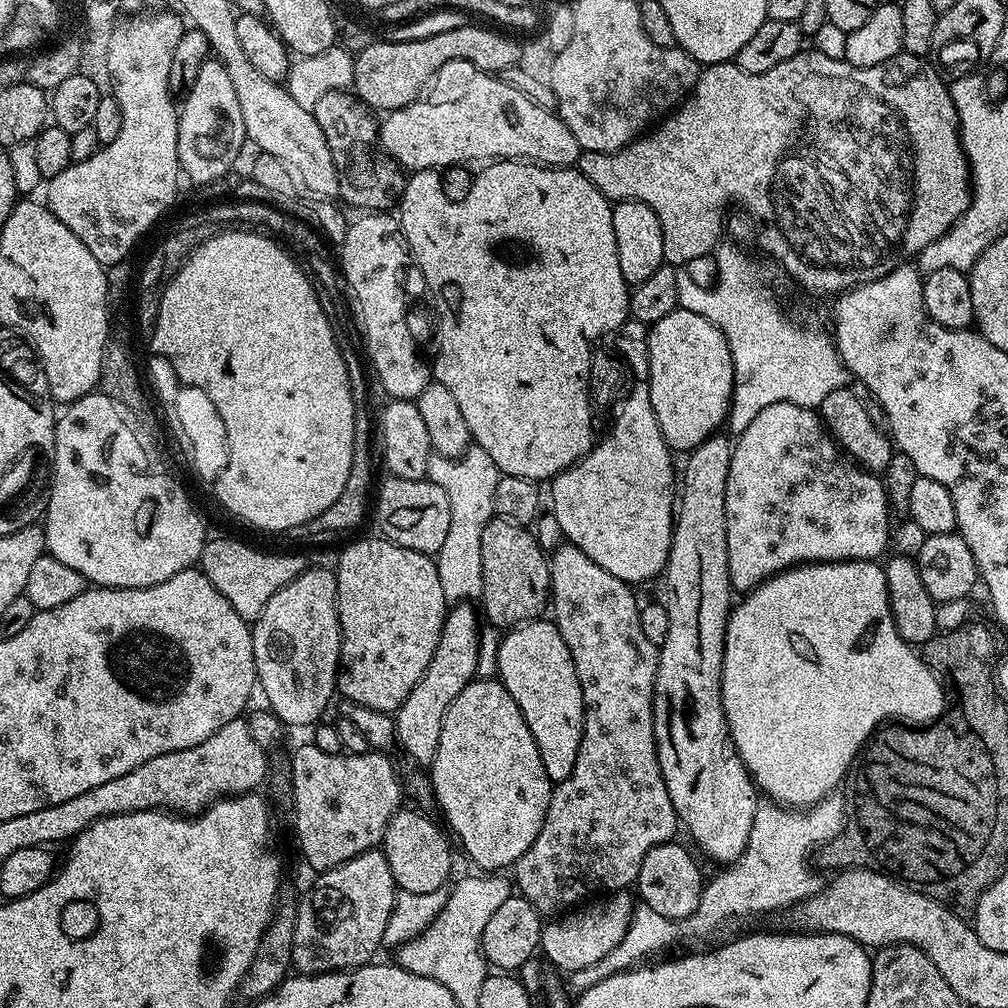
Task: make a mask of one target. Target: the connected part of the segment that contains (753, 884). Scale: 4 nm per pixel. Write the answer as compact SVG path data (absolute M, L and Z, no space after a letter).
M833 794L819 800L815 806L804 810L789 810L775 802L757 803L754 826L750 830L748 849L733 864L727 865L704 886L698 910L684 920L667 920L654 914L650 906L640 902L635 905L625 937L601 961L587 966L588 984L594 986L616 972L631 969L643 956L660 952L683 936L708 936L716 932L727 920L744 920L747 916L764 916L779 908L791 909L801 900L809 900L818 891L816 876L808 869L808 855L844 830L846 800Z

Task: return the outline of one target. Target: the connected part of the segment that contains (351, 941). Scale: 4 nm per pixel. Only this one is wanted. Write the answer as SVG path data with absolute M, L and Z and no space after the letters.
M383 851L363 852L350 862L321 872L317 880L308 888L308 893L295 905L296 921L292 939L292 968L300 974L318 972L347 972L350 968L360 968L363 964L377 959L376 951L381 951L386 924L394 909L396 893L394 874L390 874L390 862L386 862Z

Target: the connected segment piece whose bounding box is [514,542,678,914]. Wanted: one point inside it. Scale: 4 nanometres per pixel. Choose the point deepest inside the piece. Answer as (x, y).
(601, 822)

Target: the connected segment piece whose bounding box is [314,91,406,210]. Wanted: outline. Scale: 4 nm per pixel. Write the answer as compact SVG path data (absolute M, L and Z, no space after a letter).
M351 91L331 92L330 94L323 95L322 98L318 98L314 113L318 126L322 128L322 133L326 136L326 144L330 148L339 172L339 199L345 205L353 204L354 207L360 208L356 210L391 209L391 204L393 207L404 192L406 172L392 157L384 155L383 151L378 147L378 120L377 117L372 117L375 115L373 115L369 107L363 101L357 99Z

